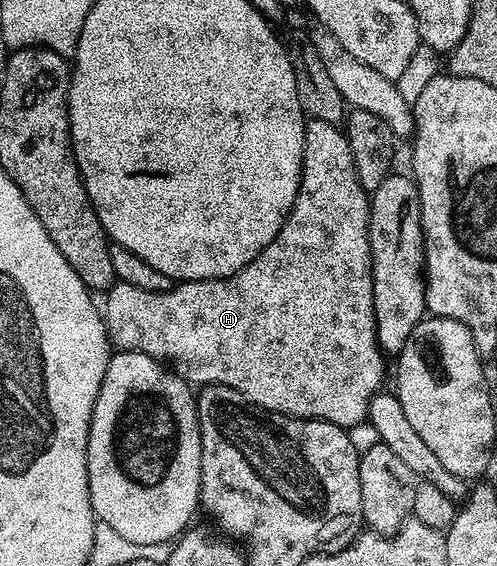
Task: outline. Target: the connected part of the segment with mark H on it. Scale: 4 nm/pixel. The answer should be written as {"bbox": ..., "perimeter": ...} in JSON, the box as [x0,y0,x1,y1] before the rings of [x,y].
{"bbox":[101,119,385,428],"perimeter":[[[310,119],[303,128],[303,175],[299,181],[299,191],[297,192],[297,200],[294,208],[291,210],[290,216],[285,220],[285,224],[281,228],[281,232],[277,232],[277,236],[273,241],[259,253],[258,256],[252,260],[245,268],[241,268],[233,276],[228,278],[206,278],[204,282],[179,282],[172,285],[171,289],[166,290],[164,294],[161,292],[145,292],[141,288],[133,288],[133,284],[125,284],[121,281],[116,281],[115,285],[110,290],[106,291],[105,298],[107,303],[101,306],[101,317],[104,326],[107,327],[107,336],[112,347],[119,350],[136,350],[145,356],[154,358],[164,364],[170,369],[174,370],[180,378],[186,380],[188,383],[196,384],[210,384],[213,386],[228,386],[237,392],[241,392],[244,399],[248,403],[263,407],[264,410],[273,410],[276,414],[289,414],[292,418],[317,418],[320,422],[331,422],[335,426],[342,426],[350,428],[356,426],[358,422],[364,421],[367,417],[367,409],[373,400],[375,394],[380,393],[383,382],[383,361],[385,355],[383,349],[379,347],[377,340],[377,328],[375,327],[375,309],[373,308],[373,276],[371,275],[371,241],[369,240],[369,216],[371,215],[371,204],[369,201],[368,191],[363,189],[361,180],[357,176],[357,168],[353,160],[353,152],[349,148],[349,140],[346,133],[338,125],[333,123],[326,123],[325,120]]]}

